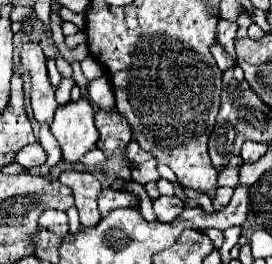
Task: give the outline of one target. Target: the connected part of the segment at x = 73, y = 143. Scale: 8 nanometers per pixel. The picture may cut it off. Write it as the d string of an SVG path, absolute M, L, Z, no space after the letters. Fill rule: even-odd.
M86 98L58 106L50 126L54 138L62 148L66 162L78 162L86 152L96 148L98 130L94 126L94 108Z

